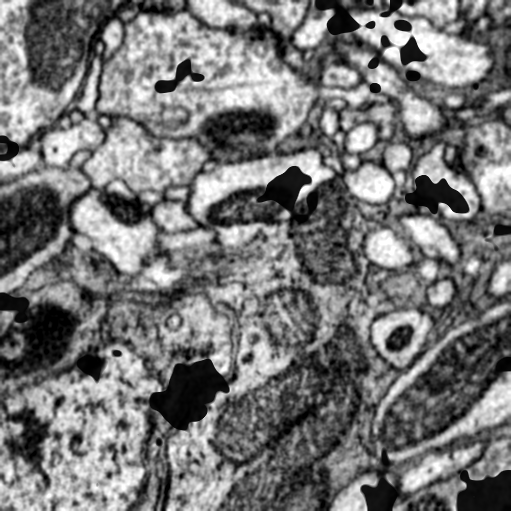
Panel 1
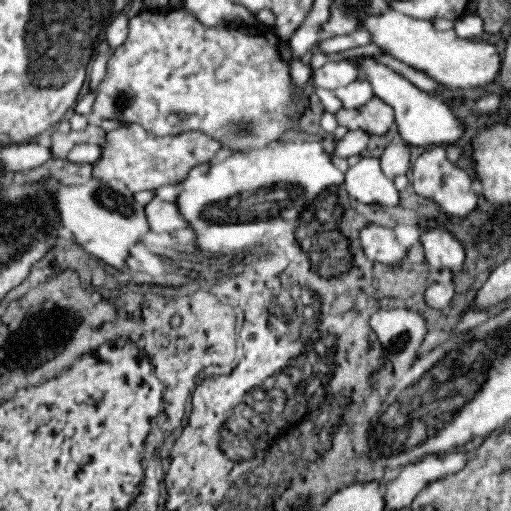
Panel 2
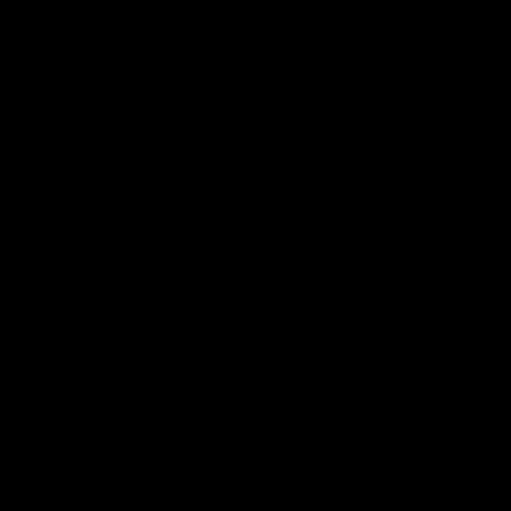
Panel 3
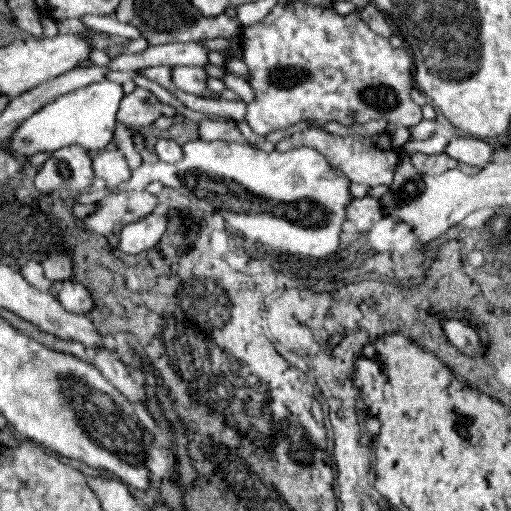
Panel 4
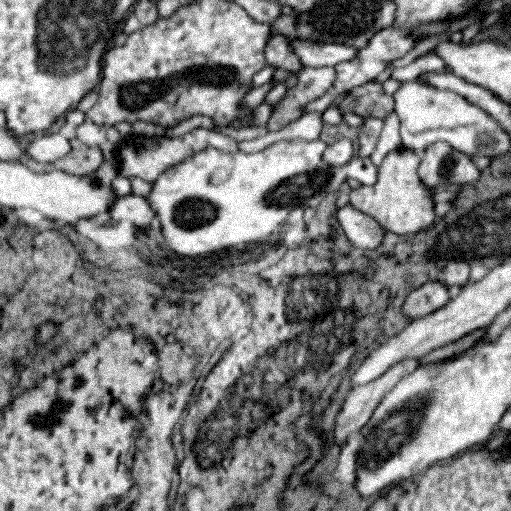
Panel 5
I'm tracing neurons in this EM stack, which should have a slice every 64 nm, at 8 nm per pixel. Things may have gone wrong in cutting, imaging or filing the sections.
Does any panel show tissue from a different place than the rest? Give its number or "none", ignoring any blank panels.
none

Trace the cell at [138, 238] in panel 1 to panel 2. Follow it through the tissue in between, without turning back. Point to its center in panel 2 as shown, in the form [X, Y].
[107, 222]

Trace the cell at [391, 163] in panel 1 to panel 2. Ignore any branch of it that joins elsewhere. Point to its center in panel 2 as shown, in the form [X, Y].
[394, 161]

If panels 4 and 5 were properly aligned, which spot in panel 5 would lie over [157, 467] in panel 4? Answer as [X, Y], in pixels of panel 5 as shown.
[353, 467]

